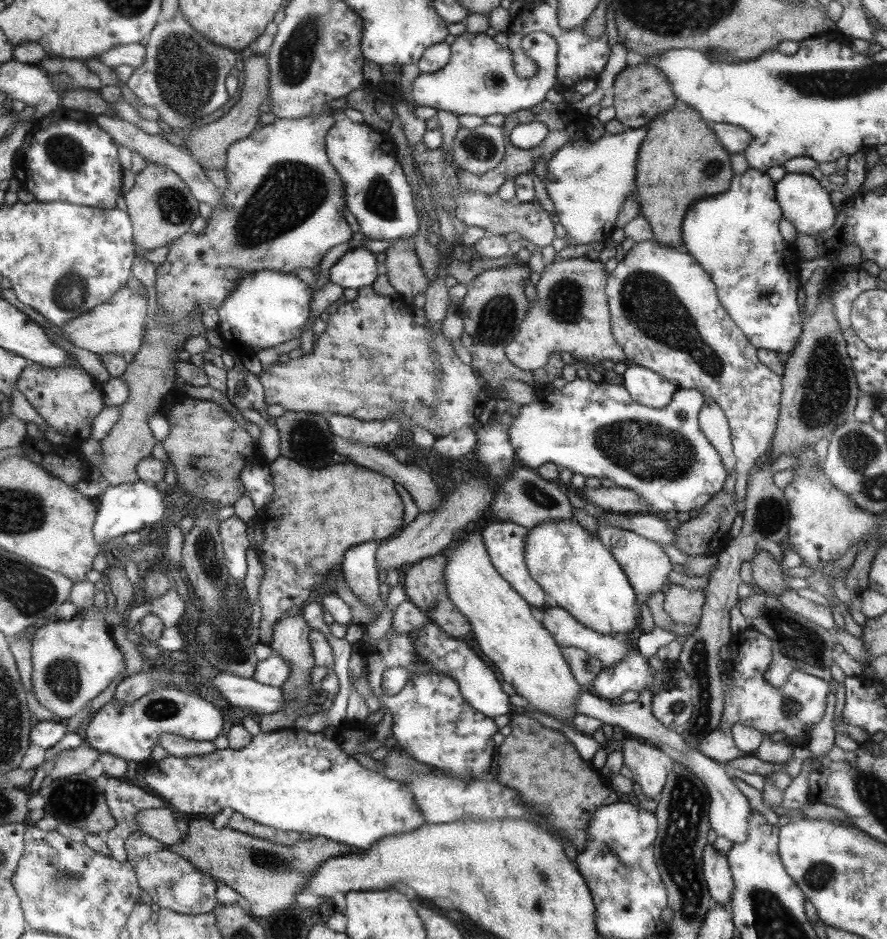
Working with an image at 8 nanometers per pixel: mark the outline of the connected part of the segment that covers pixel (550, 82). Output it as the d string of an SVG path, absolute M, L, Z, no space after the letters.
M465 31L455 36L448 65L435 74L420 72L409 86L409 95L415 107L427 106L435 111L448 111L456 115L473 115L479 118L492 114L508 115L531 109L545 100L550 89L557 86L556 40L544 32L531 32L521 39L521 52L530 58L537 72L529 79L519 79L513 70L509 48L495 44L485 33Z

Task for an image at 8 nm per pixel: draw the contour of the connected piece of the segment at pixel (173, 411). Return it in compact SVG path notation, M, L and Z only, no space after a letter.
M174 397L168 411L166 421L169 423L169 430L162 442L162 447L175 469L176 485L174 487L179 487L187 496L207 500L214 507L233 506L240 496L246 494L239 480L241 464L243 464L241 458L245 458L245 466L259 458L255 454L253 442L249 434L245 432L245 428L239 426L223 407L206 399L179 398L177 400Z

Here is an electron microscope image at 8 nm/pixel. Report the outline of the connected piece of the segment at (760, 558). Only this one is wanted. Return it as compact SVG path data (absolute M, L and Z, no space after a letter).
M755 550L751 558L751 578L757 591L773 597L779 597L783 591L789 591L783 577L785 572L781 570L779 562L763 550Z

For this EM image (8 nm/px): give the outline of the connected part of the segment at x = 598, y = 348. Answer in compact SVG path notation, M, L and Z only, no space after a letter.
M582 255L544 265L543 272L534 280L537 301L533 301L532 308L528 309L526 317L521 321L517 335L505 348L505 354L515 366L521 370L536 371L544 368L551 352L561 351L568 352L575 361L585 362L590 366L601 360L611 360L614 364L627 363L623 347L612 336L611 315L605 294L609 274L605 273L603 266L600 261L587 259Z

